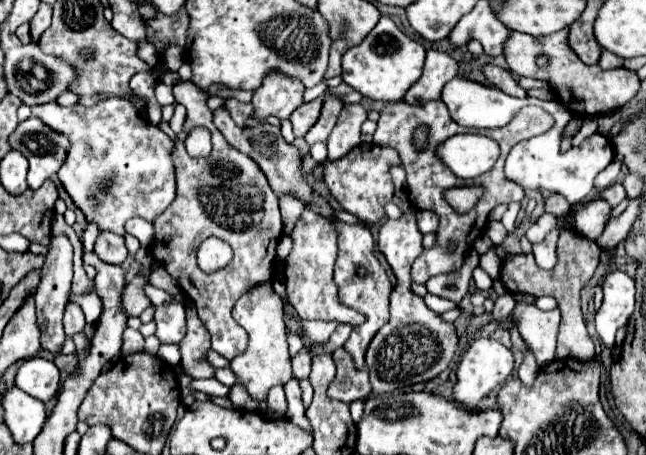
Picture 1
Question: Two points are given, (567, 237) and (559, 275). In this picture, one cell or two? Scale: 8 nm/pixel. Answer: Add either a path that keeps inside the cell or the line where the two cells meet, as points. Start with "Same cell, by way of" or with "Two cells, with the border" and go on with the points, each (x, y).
Same cell, by way of (562, 256)

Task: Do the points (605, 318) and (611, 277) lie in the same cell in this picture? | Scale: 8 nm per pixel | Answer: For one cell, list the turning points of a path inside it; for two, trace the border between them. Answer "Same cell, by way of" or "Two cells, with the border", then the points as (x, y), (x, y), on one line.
Same cell, by way of (617, 294)

